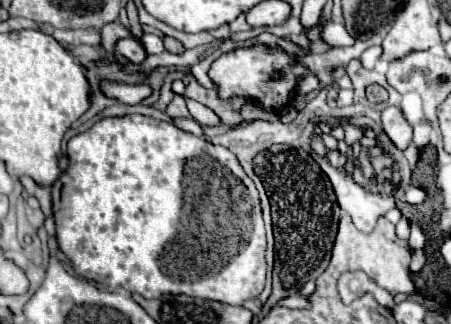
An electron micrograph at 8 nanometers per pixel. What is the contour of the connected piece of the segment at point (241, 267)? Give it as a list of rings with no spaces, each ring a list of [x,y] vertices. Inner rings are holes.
[[[125,115],[101,119],[85,133],[73,137],[67,145],[67,157],[69,167],[65,169],[65,203],[61,173],[61,177],[53,183],[53,217],[59,249],[71,261],[71,267],[79,277],[109,285],[113,289],[123,287],[125,291],[139,293],[145,299],[157,299],[161,295],[189,295],[227,305],[243,305],[243,301],[253,299],[263,291],[267,265],[259,195],[253,181],[245,175],[237,157],[229,149],[213,145],[203,137],[183,133],[165,121],[143,115]],[[201,155],[209,155],[209,159],[217,163],[217,171],[225,171],[225,187],[229,187],[229,191],[237,191],[233,199],[241,199],[241,203],[245,203],[245,211],[249,211],[249,243],[245,243],[245,247],[237,251],[237,259],[233,259],[233,263],[225,263],[217,275],[209,275],[209,279],[197,279],[197,283],[181,283],[181,279],[169,279],[169,275],[161,275],[161,267],[157,267],[157,255],[161,255],[161,247],[165,247],[173,235],[177,235],[177,219],[181,219],[181,191],[185,191],[185,183],[181,183],[185,177],[185,163],[189,163],[189,159],[201,159]]]

